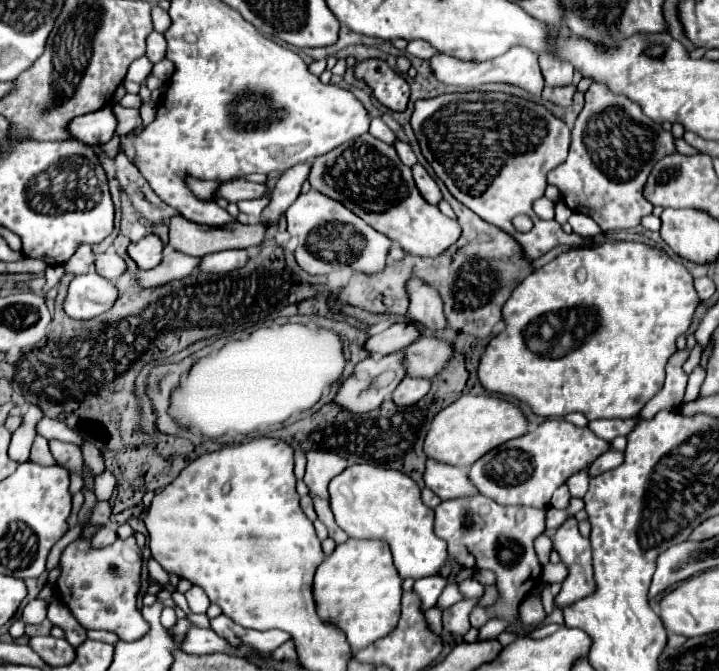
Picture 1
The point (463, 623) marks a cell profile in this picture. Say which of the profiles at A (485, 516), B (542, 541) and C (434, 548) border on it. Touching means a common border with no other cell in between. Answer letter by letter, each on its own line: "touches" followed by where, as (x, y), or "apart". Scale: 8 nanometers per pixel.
A: touches (469, 616)
B: apart
C: apart

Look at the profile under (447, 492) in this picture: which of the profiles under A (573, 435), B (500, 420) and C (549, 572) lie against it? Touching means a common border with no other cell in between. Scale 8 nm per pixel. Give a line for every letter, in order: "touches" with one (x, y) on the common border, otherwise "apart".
A: touches (472, 482)
B: touches (448, 465)
C: apart

